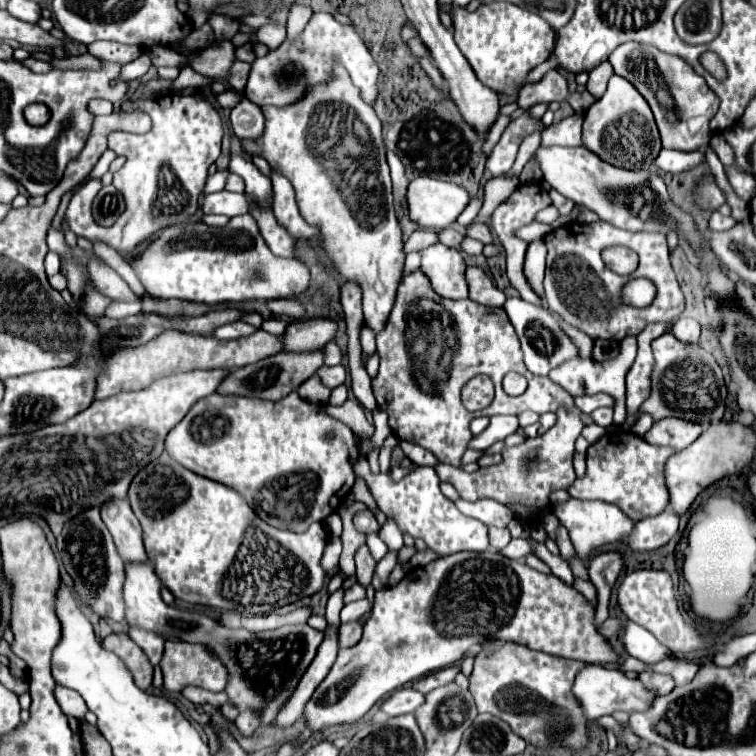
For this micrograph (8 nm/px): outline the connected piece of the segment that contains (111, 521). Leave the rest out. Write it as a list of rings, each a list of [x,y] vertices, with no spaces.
[[[109,499],[101,505],[101,519],[119,547],[123,561],[147,561],[141,539],[141,525],[127,499]]]

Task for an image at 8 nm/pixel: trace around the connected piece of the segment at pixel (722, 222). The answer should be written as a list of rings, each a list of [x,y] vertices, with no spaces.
[[[713,211],[711,213],[711,219],[709,219],[709,229],[713,231],[727,231],[735,225],[737,221],[733,221],[731,217],[723,217],[719,211]]]

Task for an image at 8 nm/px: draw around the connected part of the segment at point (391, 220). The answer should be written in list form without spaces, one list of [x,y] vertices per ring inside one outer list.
[[[335,65],[333,69],[335,71],[329,81],[307,87],[307,93],[297,103],[283,107],[263,105],[263,135],[259,139],[243,139],[241,149],[251,157],[259,155],[267,159],[271,169],[291,181],[301,217],[311,227],[319,229],[319,245],[327,253],[333,269],[343,279],[359,283],[363,291],[365,323],[377,333],[383,329],[383,323],[391,313],[399,277],[403,273],[403,233],[393,209],[391,177],[385,159],[385,143],[381,137],[381,121],[375,109],[361,97],[361,91],[353,85],[347,71],[340,65]]]

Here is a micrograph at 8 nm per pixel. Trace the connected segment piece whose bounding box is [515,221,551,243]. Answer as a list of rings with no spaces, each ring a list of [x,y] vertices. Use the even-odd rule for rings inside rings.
[[[529,223],[527,227],[523,227],[523,229],[517,229],[515,231],[515,235],[519,237],[519,239],[525,239],[527,243],[531,243],[531,241],[535,241],[535,239],[543,239],[547,233],[551,231],[551,227],[549,225],[543,225],[543,223]]]

